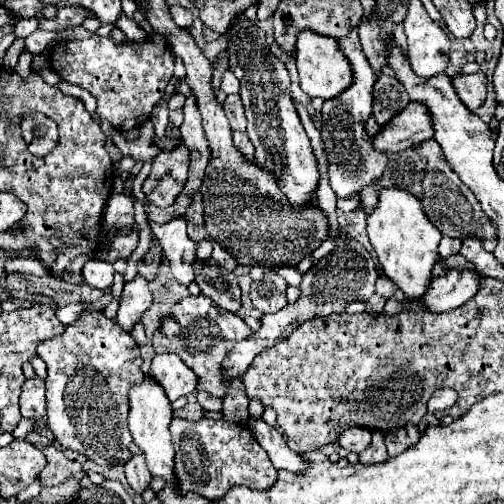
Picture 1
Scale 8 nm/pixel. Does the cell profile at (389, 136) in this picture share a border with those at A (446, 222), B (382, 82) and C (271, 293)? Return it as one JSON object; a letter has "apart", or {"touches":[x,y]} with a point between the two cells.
{"A":{"touches":[423,141]},"B":{"touches":[396,114]},"C":"apart"}

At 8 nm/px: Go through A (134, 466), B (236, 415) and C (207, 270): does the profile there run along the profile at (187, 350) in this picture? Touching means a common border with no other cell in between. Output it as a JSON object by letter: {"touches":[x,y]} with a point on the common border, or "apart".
{"A":"apart","B":{"touches":[226,390]},"C":{"touches":[216,304]}}

